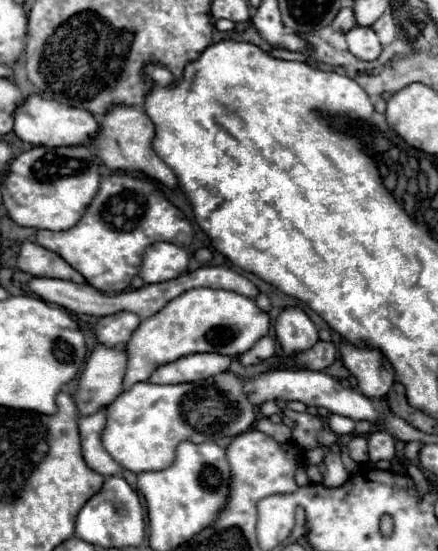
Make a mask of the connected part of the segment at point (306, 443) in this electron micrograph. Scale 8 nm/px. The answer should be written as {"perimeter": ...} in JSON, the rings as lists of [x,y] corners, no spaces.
{"perimeter":[[[284,409],[282,413],[294,421],[292,437],[294,437],[294,443],[302,451],[310,451],[310,449],[316,449],[316,447],[324,447],[318,441],[318,431],[324,429],[324,423],[322,423],[320,417],[308,415],[308,413],[296,413],[296,411],[290,411],[290,409]]]}

